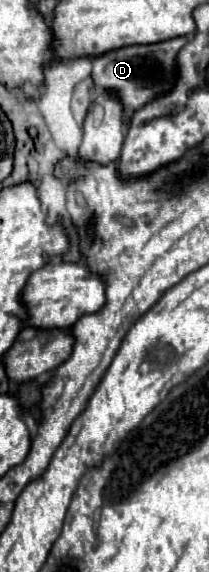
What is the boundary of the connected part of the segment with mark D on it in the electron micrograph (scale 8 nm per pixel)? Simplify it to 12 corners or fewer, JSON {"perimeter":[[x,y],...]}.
{"perimeter":[[187,38],[89,56],[123,122],[175,88]]}

